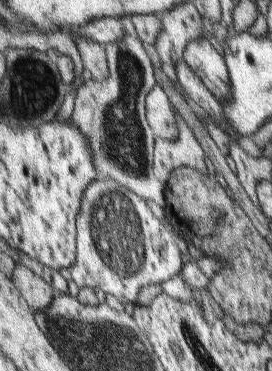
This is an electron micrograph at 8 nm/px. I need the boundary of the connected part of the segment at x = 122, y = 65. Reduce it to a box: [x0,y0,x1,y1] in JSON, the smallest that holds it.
[72,36,168,209]

